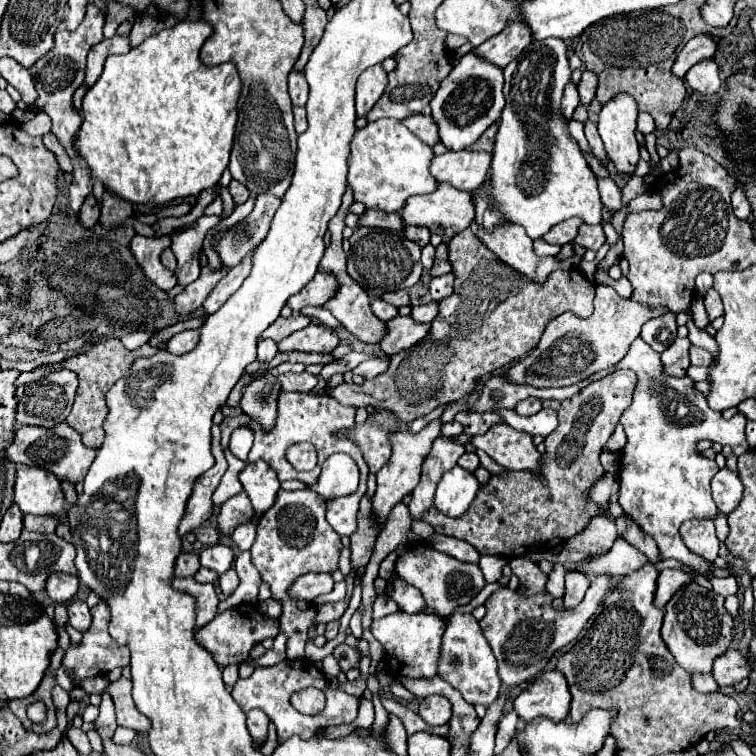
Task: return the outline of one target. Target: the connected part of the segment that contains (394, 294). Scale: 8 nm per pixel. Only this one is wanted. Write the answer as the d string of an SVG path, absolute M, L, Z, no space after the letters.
M390 291L390 293L384 293L380 295L380 299L388 301L390 305L394 307L402 307L402 305L410 305L410 297L408 297L408 291Z

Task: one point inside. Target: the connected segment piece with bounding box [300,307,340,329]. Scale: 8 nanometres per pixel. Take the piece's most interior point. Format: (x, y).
(323, 315)

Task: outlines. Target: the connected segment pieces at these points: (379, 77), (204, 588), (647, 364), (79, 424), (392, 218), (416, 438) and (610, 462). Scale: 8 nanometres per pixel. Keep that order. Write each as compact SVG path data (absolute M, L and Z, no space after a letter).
M374 65L358 77L358 85L356 85L356 115L358 117L364 117L374 107L374 103L382 97L388 85L386 77L388 75L382 69L382 65Z
M174 579L174 589L180 589L184 593L190 593L196 597L196 629L204 627L208 621L214 619L218 609L218 597L212 583L198 583L196 579Z
M640 337L634 339L626 357L612 367L612 371L614 369L632 369L638 377L632 403L620 417L628 439L622 449L618 469L622 479L620 505L646 535L654 537L662 559L672 557L702 575L712 575L712 563L688 551L680 537L680 525L684 521L712 519L716 513L716 503L710 495L710 481L716 475L716 463L700 457L696 443L700 439L708 439L712 443L732 445L732 451L742 455L748 451L748 441L744 435L748 419L742 413L736 413L732 419L724 419L708 407L706 397L696 391L690 377L664 375L660 355Z
M106 339L106 341L100 341L100 343L94 343L88 351L80 353L78 357L68 357L62 367L64 369L70 369L78 375L80 379L80 385L76 389L76 399L74 399L74 407L72 407L72 413L68 415L66 423L70 423L70 427L74 427L80 435L82 435L82 443L86 447L92 447L92 449L98 449L102 439L104 439L104 429L102 429L102 423L108 415L108 407L106 407L106 391L122 377L126 375L128 367L132 365L134 359L138 357L150 357L154 355L158 349L156 347L150 347L150 345L142 345L134 351L128 351L120 339Z
M368 209L362 217L360 217L360 227L382 227L382 229L402 229L402 217L398 213L384 213L384 211L372 211Z
M440 417L430 421L422 431L418 433L412 433L410 429L408 431L396 431L390 435L390 443L392 443L392 457L388 459L388 463L380 469L378 473L378 489L376 489L376 495L372 497L372 505L374 505L374 513L378 517L380 523L386 523L386 517L390 513L390 509L402 501L408 493L414 491L416 483L420 481L420 471L422 471L422 463L424 459L428 457L430 449L432 449L432 443L434 439L440 435L440 429L442 429L442 421Z
M603 451L600 455L600 463L606 473L616 474L616 469L618 469L618 461L614 453L610 451Z

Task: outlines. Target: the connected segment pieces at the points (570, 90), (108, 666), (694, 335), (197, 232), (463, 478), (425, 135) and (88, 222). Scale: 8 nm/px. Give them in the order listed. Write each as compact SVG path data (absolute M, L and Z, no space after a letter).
M568 83L568 87L564 89L564 97L562 97L562 105L560 105L560 111L564 113L564 117L570 121L572 119L572 113L574 109L580 105L580 95L578 95L578 89L574 83Z
M104 601L92 609L92 617L92 625L84 633L82 643L78 647L70 647L62 661L62 667L72 669L80 679L104 675L130 663L130 651L126 647L118 647L108 633L110 609Z
M688 321L688 339L692 341L692 345L696 345L696 347L702 347L702 349L706 349L706 351L710 351L712 353L712 357L718 357L718 343L716 343L716 339L714 337L710 337L706 331L702 331L702 329L698 329L698 327L694 327L694 323L692 321Z
M202 215L196 223L192 223L186 231L174 235L172 239L172 251L178 259L176 277L180 285L190 285L200 275L200 253L202 253L202 241L214 225L218 225L220 217L206 217Z
M456 465L438 483L434 505L438 511L446 513L448 517L456 517L458 509L462 513L464 509L470 507L478 489L480 489L478 479L470 471Z
M410 115L408 119L404 119L404 125L406 125L416 137L420 137L426 145L436 145L436 143L440 143L438 127L436 127L436 121L434 121L432 117L426 117L426 115Z
M88 195L80 209L80 223L84 223L84 227L94 227L98 223L98 217L100 217L100 205L94 195Z

